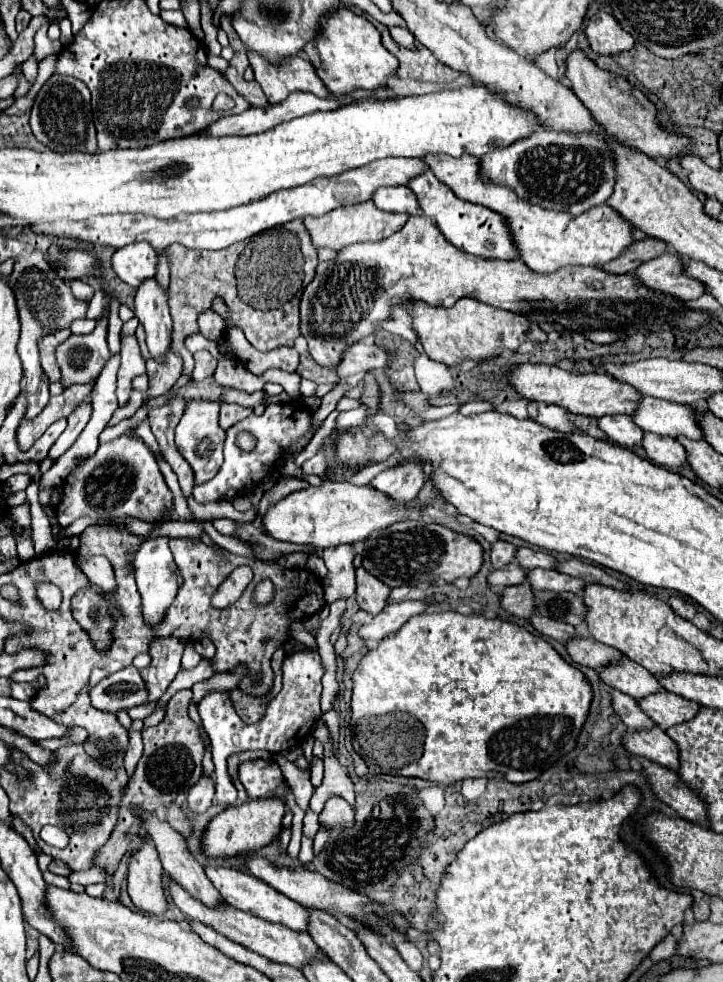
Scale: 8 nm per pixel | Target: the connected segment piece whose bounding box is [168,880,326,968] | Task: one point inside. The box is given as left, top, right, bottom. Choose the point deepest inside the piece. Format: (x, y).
(276, 942)

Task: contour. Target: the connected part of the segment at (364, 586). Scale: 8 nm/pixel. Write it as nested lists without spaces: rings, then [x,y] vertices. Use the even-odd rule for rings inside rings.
[[[364,568],[356,570],[356,594],[354,600],[360,610],[368,614],[378,614],[388,602],[390,588],[382,584],[378,578],[368,574]]]

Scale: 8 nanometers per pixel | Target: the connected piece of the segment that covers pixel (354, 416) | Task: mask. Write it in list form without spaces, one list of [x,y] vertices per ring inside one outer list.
[[[356,408],[356,410],[348,410],[348,412],[340,412],[338,420],[336,420],[336,430],[338,432],[344,432],[344,430],[350,430],[350,428],[362,428],[362,424],[366,422],[366,408]]]

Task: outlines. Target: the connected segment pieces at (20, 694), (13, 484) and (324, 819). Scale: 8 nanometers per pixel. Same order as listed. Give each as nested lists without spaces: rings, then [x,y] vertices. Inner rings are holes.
[[[38,680],[38,682],[30,682],[30,684],[16,684],[16,682],[12,682],[12,698],[30,702],[32,696],[36,696],[36,692],[38,692],[40,688],[42,688],[40,680]]]
[[[16,474],[8,480],[8,486],[10,486],[10,492],[20,492],[20,490],[26,490],[30,484],[30,476],[28,474]]]
[[[330,798],[326,802],[326,808],[320,814],[320,824],[326,828],[336,826],[352,826],[354,824],[354,810],[352,806],[342,798]]]

